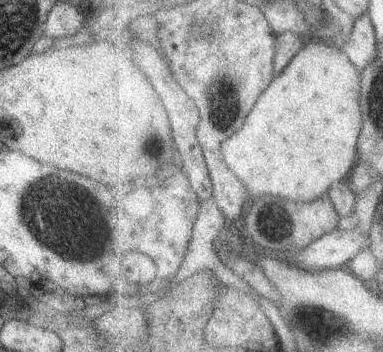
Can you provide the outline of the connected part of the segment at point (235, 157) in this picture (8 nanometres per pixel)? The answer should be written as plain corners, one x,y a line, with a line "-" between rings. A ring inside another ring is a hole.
310,36
306,41
304,48
295,56
295,59
285,68
282,74
277,75
271,84
271,89
267,89
263,93
263,97
259,99
259,105
255,107
255,113
251,113
247,119
247,125
235,135
231,137
231,141
227,141
225,145
225,157
227,163
231,165
231,169
237,171
237,175
247,183
247,187
253,191
253,195
277,195
277,197
289,197
289,199
297,199
297,201
315,201
317,197
325,195
335,183
343,181
351,169
355,167
357,159
359,159
359,139
363,133
363,107
361,107
361,85
363,85
363,75
359,71
359,66
349,57
349,54
331,42
331,40
320,40

